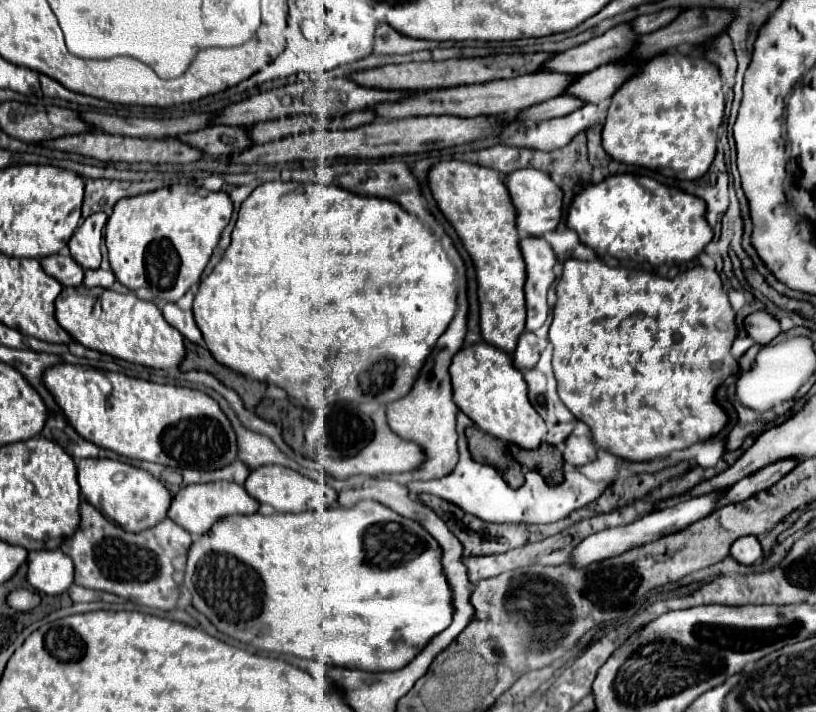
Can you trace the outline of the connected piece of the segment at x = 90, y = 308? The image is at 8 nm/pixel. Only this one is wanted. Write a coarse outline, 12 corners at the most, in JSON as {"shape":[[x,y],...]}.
{"shape":[[65,287],[57,323],[81,345],[177,369],[185,337],[153,301]]}

